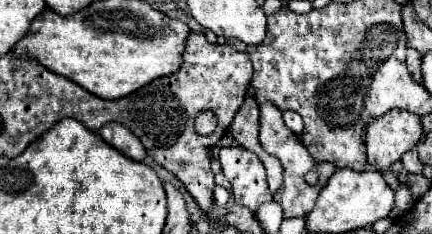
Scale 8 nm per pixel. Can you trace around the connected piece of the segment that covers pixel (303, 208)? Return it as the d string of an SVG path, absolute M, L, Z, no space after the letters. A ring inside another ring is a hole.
M263 104L261 106L261 118L259 118L259 142L263 146L263 150L271 156L275 156L281 166L283 166L283 186L273 194L273 200L277 204L281 204L283 208L283 216L285 218L299 218L299 216L305 216L307 212L311 212L321 188L327 184L327 180L331 178L331 174L335 172L335 166L329 164L329 162L321 162L321 164L315 164L315 160L311 158L311 154L307 152L307 148L303 148L301 140L283 124L283 118L281 118L281 110L275 108L273 104ZM311 168L317 168L319 170L319 182L315 186L309 186L305 182L305 174L311 170Z

